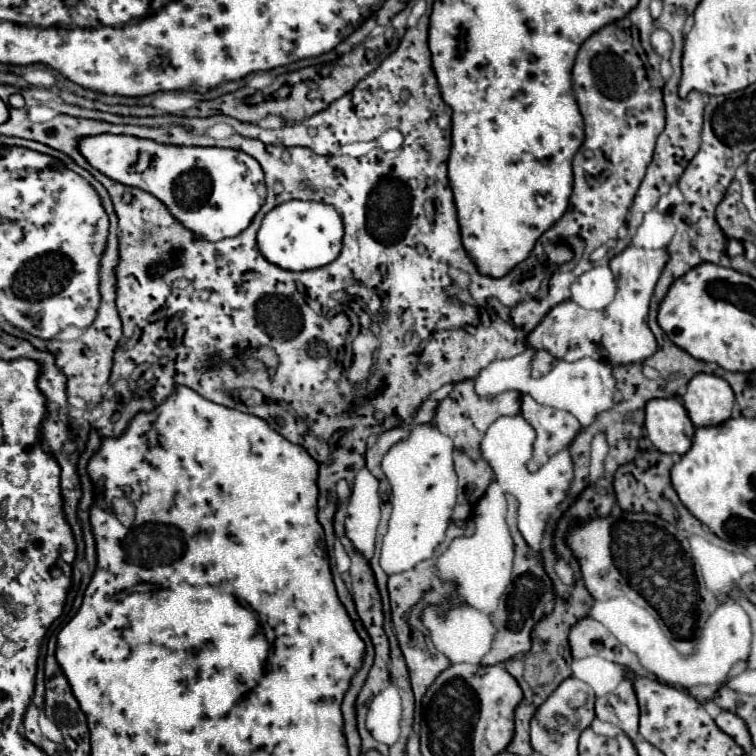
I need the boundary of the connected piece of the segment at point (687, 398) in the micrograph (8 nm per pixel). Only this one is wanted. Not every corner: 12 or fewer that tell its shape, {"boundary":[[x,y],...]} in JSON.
{"boundary":[[696,374],[682,400],[694,426],[732,416],[734,392],[714,374]]}

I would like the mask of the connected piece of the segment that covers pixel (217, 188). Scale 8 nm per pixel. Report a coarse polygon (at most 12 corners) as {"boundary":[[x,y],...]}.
{"boundary":[[116,134],[78,150],[200,240],[246,230],[266,200],[240,150]]}

